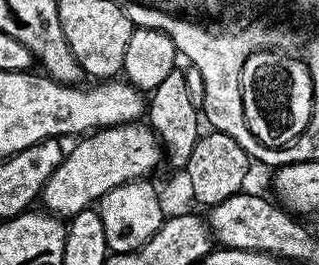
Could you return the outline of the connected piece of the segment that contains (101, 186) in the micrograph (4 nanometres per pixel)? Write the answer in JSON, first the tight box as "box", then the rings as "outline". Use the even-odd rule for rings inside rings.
{"box":[40,122,163,218],"outline":[[[145,122],[98,128],[82,135],[77,142],[73,149],[68,149],[65,161],[47,178],[47,186],[41,191],[40,203],[61,218],[71,218],[84,208],[96,205],[115,186],[152,177],[152,172],[163,164],[161,141]]]}

